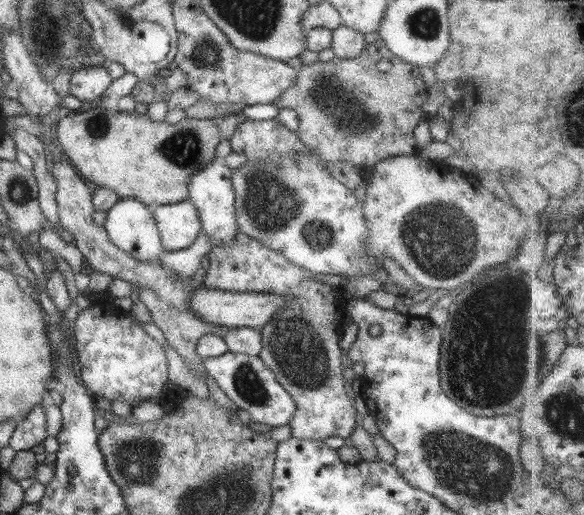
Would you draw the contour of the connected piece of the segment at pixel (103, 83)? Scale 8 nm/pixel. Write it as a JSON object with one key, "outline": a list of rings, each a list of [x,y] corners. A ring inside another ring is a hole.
{"outline":[[[106,66],[78,68],[71,73],[67,93],[82,102],[92,101],[99,97],[110,82]]]}

